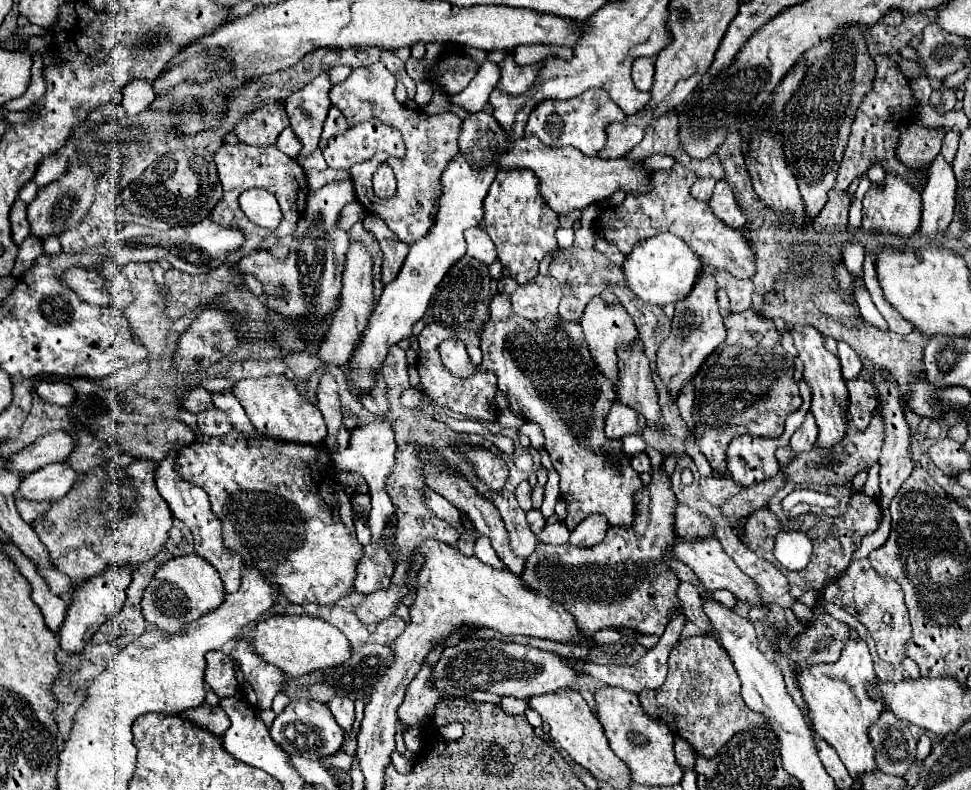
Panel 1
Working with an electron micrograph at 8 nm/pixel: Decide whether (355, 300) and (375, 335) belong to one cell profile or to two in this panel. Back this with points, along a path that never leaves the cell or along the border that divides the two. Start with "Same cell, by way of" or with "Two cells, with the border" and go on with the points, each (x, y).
Two cells, with the border (344, 368), (348, 367), (348, 364), (350, 364), (355, 356), (357, 345), (361, 343), (362, 334), (368, 327), (369, 319), (373, 316), (377, 303)

